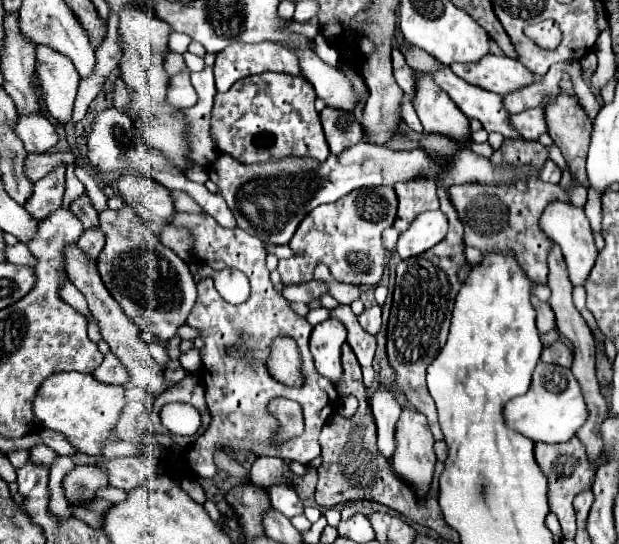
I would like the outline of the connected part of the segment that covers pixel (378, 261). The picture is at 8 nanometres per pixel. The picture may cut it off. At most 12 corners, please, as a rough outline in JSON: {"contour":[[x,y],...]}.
{"contour":[[394,188],[314,208],[278,262],[282,283],[376,286],[390,260]]}

